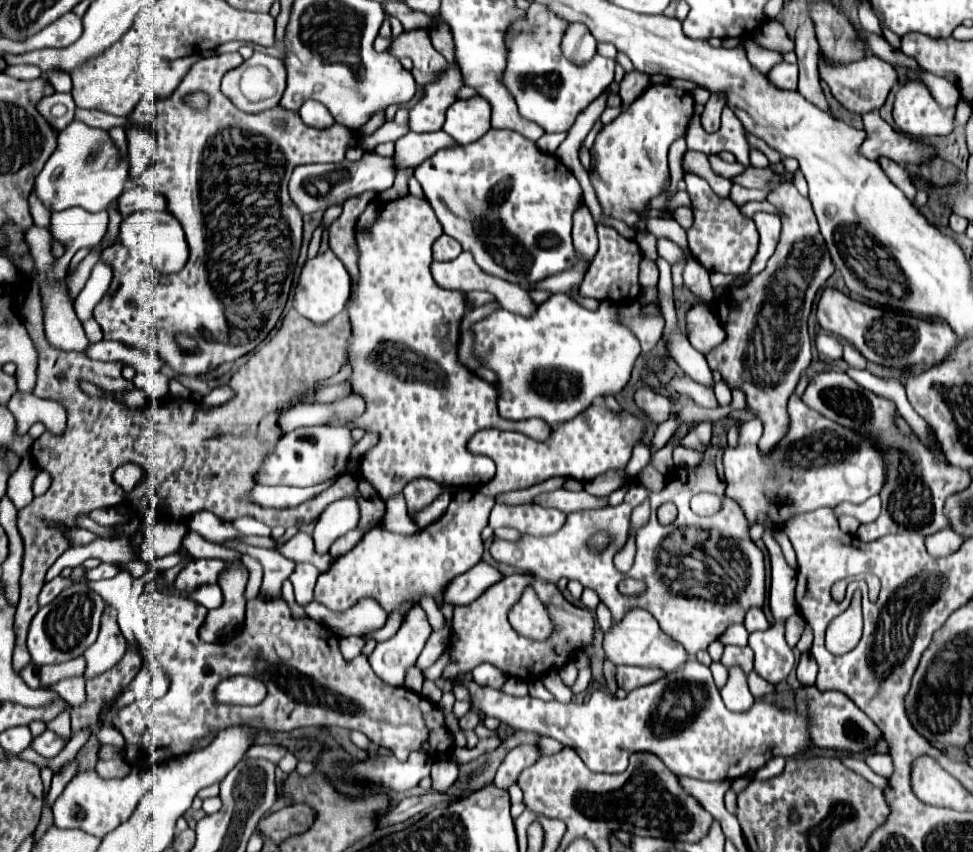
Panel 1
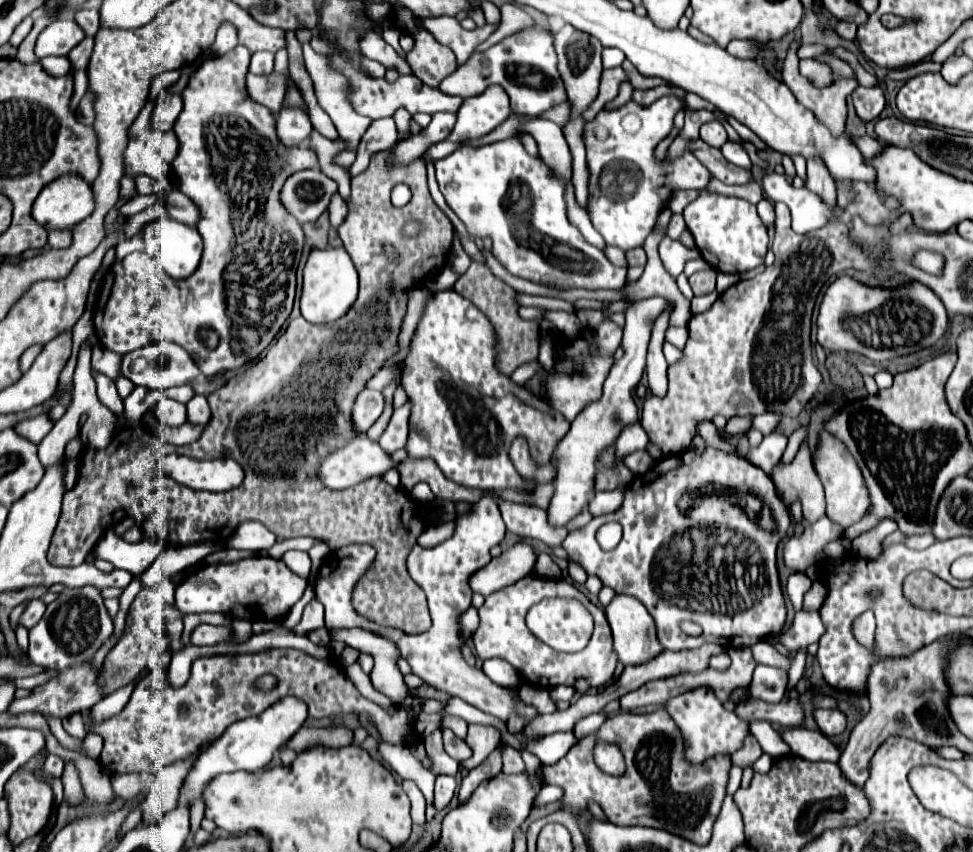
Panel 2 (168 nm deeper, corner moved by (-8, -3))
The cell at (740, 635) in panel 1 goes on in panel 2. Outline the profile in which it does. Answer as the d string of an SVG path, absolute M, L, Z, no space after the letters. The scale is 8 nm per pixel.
M758 641L754 645L750 645L754 661L756 663L766 663L766 665L778 665L778 667L788 667L788 661L782 659L782 655L768 643L768 641Z

